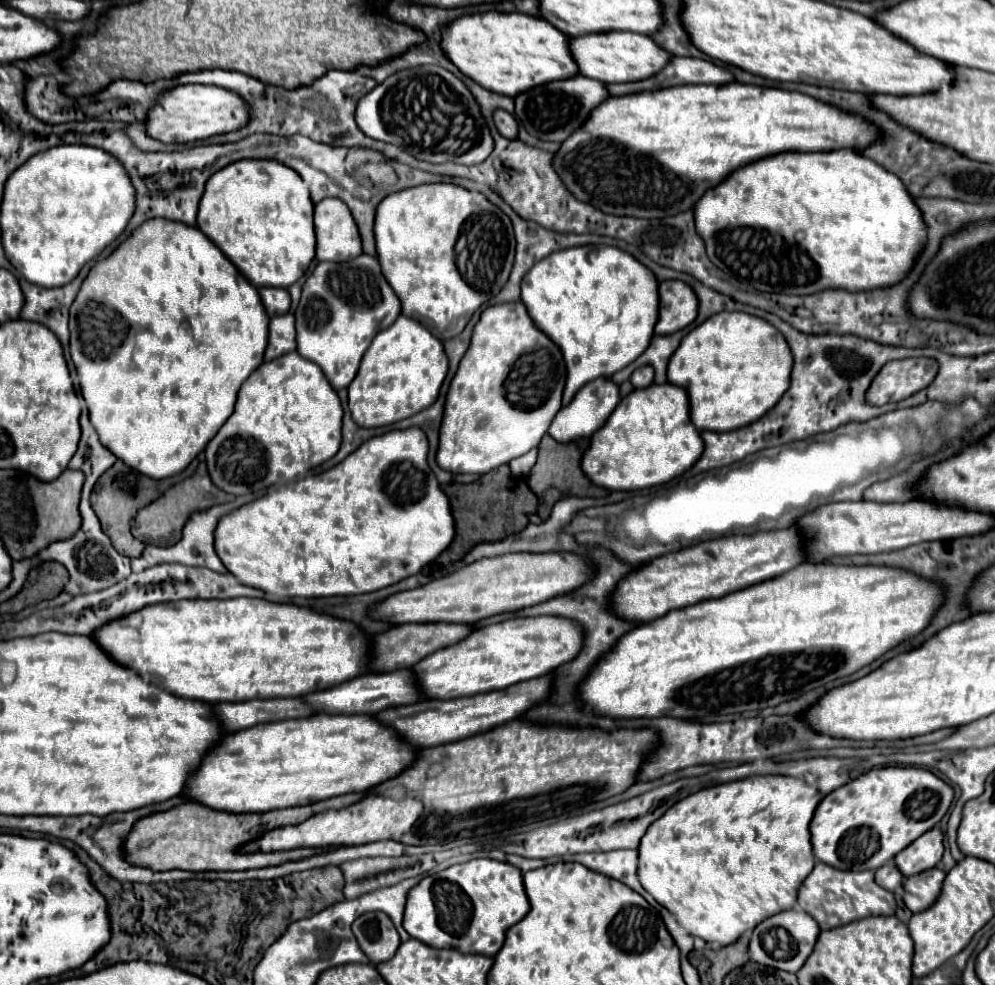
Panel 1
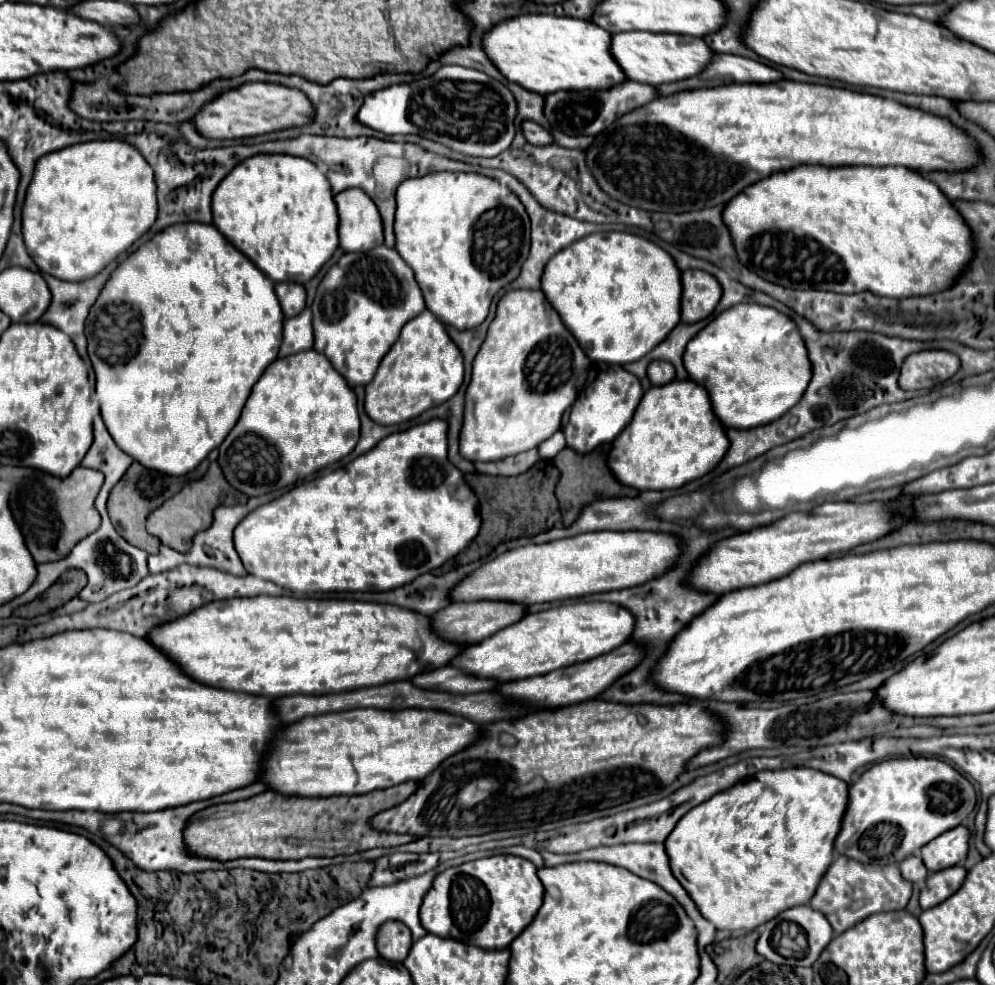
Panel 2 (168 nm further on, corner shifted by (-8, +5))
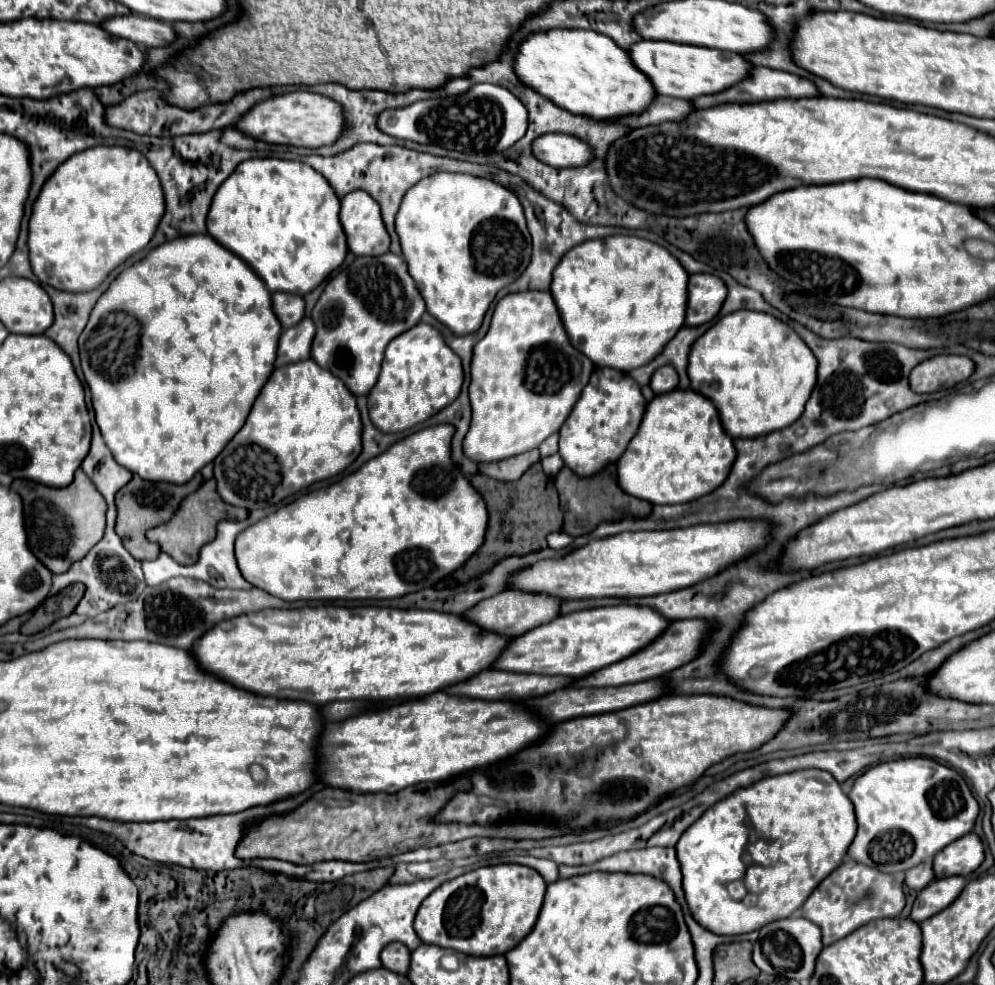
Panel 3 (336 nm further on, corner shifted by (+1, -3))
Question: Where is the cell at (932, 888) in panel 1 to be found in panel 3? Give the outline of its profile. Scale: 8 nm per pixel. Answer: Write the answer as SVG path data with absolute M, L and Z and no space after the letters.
M949 876L943 880L931 882L927 888L923 888L917 894L917 900L911 910L911 920L923 922L941 910L945 910L949 904L955 902L955 898L961 894L965 888L965 878L963 876Z

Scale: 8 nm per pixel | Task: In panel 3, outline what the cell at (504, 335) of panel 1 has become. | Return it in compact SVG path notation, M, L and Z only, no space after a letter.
M529 290L529 292L517 292L517 294L507 294L507 296L503 296L503 298L497 302L497 308L495 308L495 314L493 314L489 332L485 334L483 340L477 342L477 346L475 346L475 350L473 350L471 384L469 384L469 398L471 398L471 408L473 408L473 420L471 420L469 432L467 432L465 440L463 440L465 456L471 458L471 460L475 460L475 462L495 462L495 460L505 460L505 458L523 454L523 452L527 452L527 450L539 448L539 444L541 444L545 438L549 438L551 434L559 432L559 428L561 428L563 422L567 420L569 412L573 410L575 402L579 400L581 390L587 386L593 368L595 368L595 364L571 344L571 340L569 340L569 336L567 336L567 332L565 332L565 328L563 328L563 322L561 322L561 316L559 316L559 310L557 310L557 306L555 306L555 300L553 300L551 292Z

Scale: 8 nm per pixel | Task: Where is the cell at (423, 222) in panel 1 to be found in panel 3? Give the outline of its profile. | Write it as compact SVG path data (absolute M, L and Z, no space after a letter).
M437 172L423 178L405 194L395 226L403 256L409 264L409 274L413 276L427 310L459 336L477 332L497 292L521 276L525 266L529 266L531 234L525 224L523 206L511 190L489 178L453 172Z

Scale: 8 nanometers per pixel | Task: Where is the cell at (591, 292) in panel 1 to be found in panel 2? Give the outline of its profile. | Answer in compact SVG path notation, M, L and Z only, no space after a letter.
M626 232L592 234L560 250L546 264L542 292L592 362L636 362L680 322L680 270L660 246Z

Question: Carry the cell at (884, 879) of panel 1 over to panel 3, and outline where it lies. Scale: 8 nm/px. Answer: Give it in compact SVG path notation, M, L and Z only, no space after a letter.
M929 860L917 864L905 874L905 884L917 892L923 890L931 880L933 880L933 864Z

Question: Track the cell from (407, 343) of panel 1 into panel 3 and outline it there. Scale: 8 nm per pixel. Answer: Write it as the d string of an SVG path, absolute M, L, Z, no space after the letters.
M419 322L393 338L385 350L383 368L369 394L369 416L381 432L403 432L425 422L451 404L463 386L461 358L445 344L443 336L429 324Z

